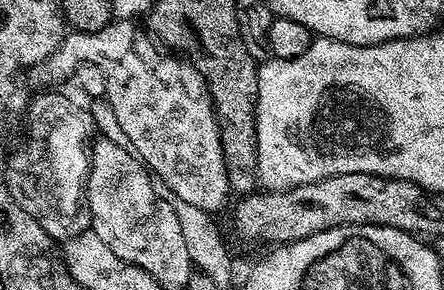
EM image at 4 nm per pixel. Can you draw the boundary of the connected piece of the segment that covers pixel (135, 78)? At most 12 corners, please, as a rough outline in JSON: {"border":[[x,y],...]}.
{"border":[[130,19],[72,30],[30,68],[36,88],[97,65],[134,154],[215,213],[225,139],[194,62]]}

